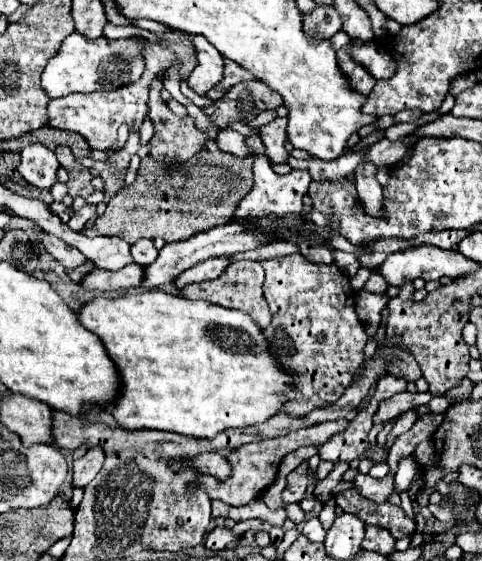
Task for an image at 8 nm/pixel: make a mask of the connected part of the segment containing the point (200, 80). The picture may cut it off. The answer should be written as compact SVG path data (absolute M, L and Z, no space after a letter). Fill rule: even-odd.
M190 34L188 38L192 38L192 44L196 48L196 58L198 58L198 64L188 78L188 86L196 94L204 96L216 82L222 80L222 68L224 68L222 54L200 34Z

